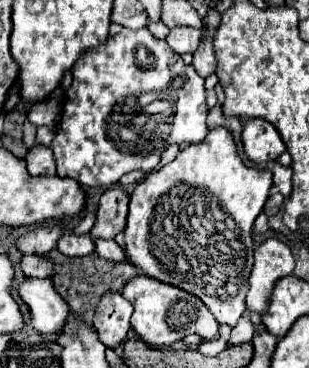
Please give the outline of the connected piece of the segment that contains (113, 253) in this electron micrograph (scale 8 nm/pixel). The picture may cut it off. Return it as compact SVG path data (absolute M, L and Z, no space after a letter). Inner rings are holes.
M103 238L95 240L95 254L99 258L111 260L111 262L123 262L123 260L127 260L125 250L115 240L103 240Z

